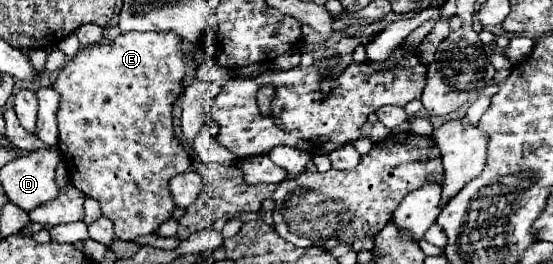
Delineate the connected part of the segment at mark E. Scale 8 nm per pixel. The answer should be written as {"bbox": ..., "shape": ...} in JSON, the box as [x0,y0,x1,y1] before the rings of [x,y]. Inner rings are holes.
{"bbox":[52,32,190,240],"shape":[[[128,32],[112,44],[80,50],[52,86],[62,96],[58,148],[70,182],[100,202],[102,216],[112,220],[114,234],[122,240],[154,234],[176,210],[168,182],[190,166],[172,126],[172,106],[182,94],[184,70],[180,36]]]}

